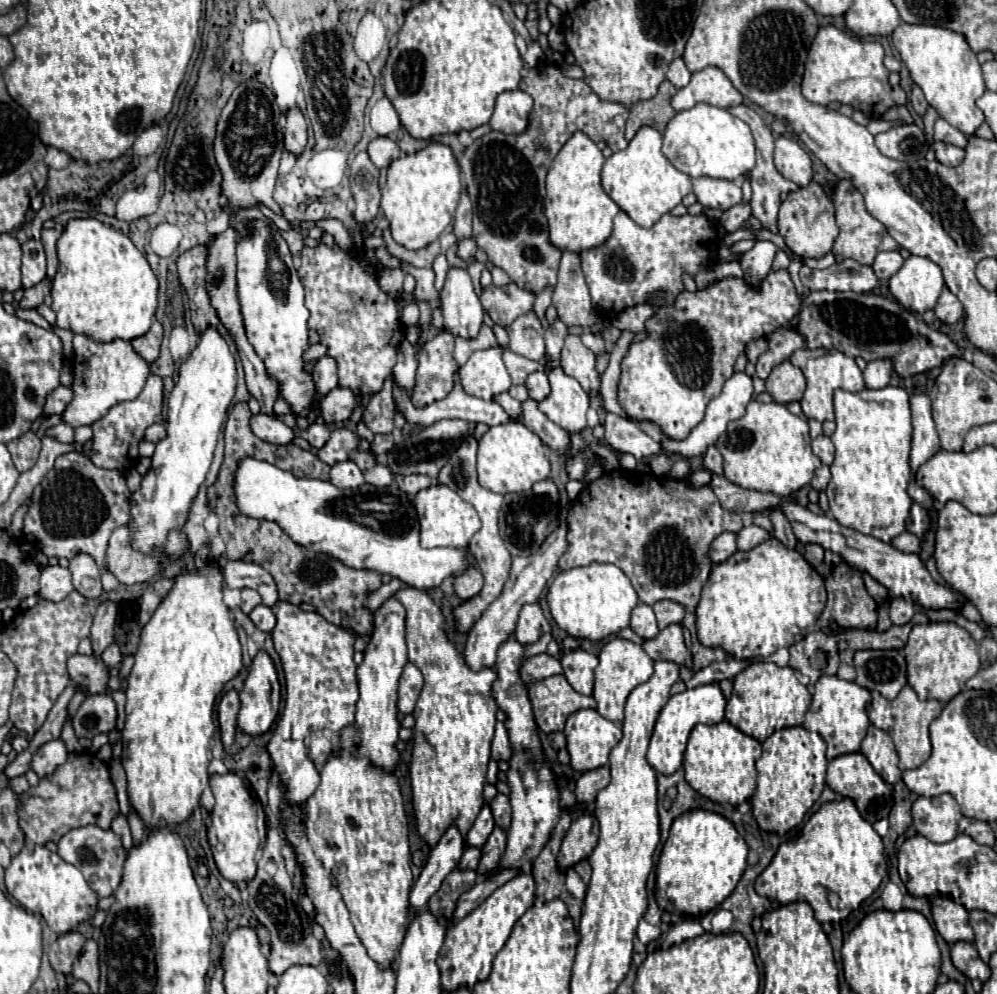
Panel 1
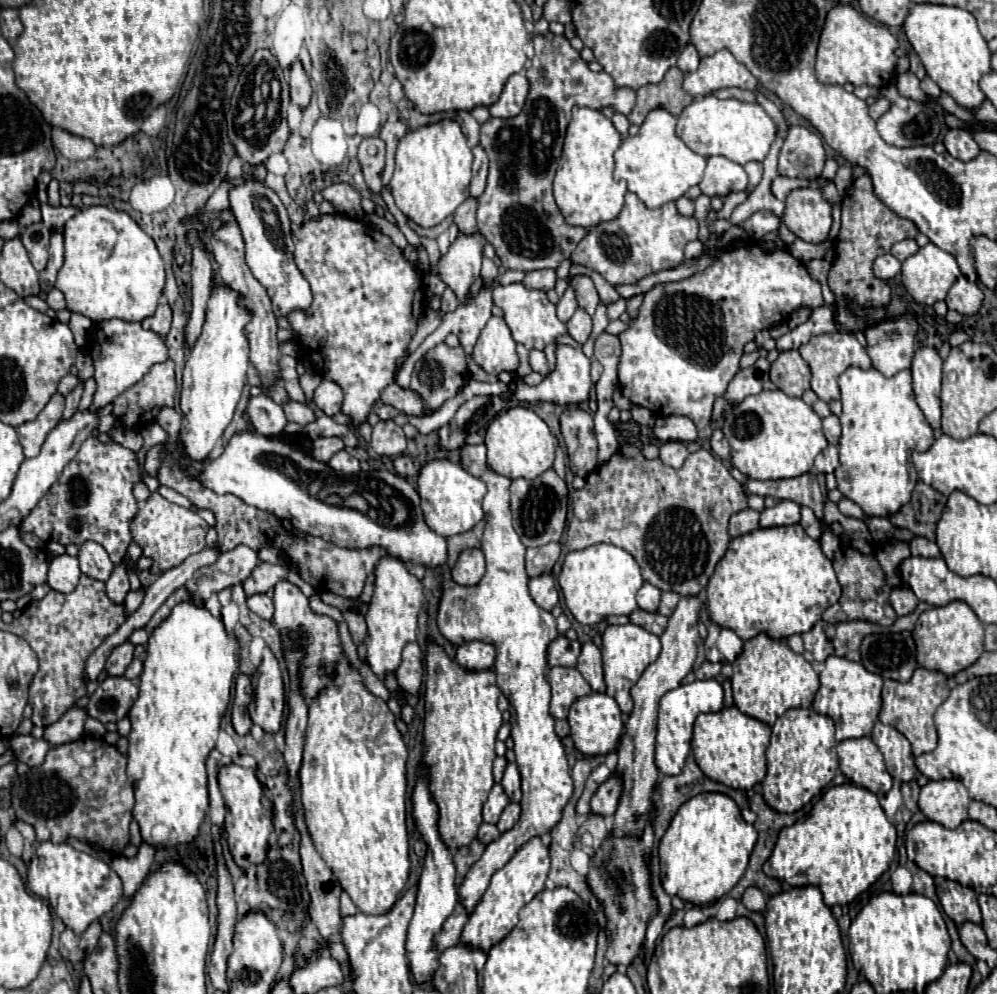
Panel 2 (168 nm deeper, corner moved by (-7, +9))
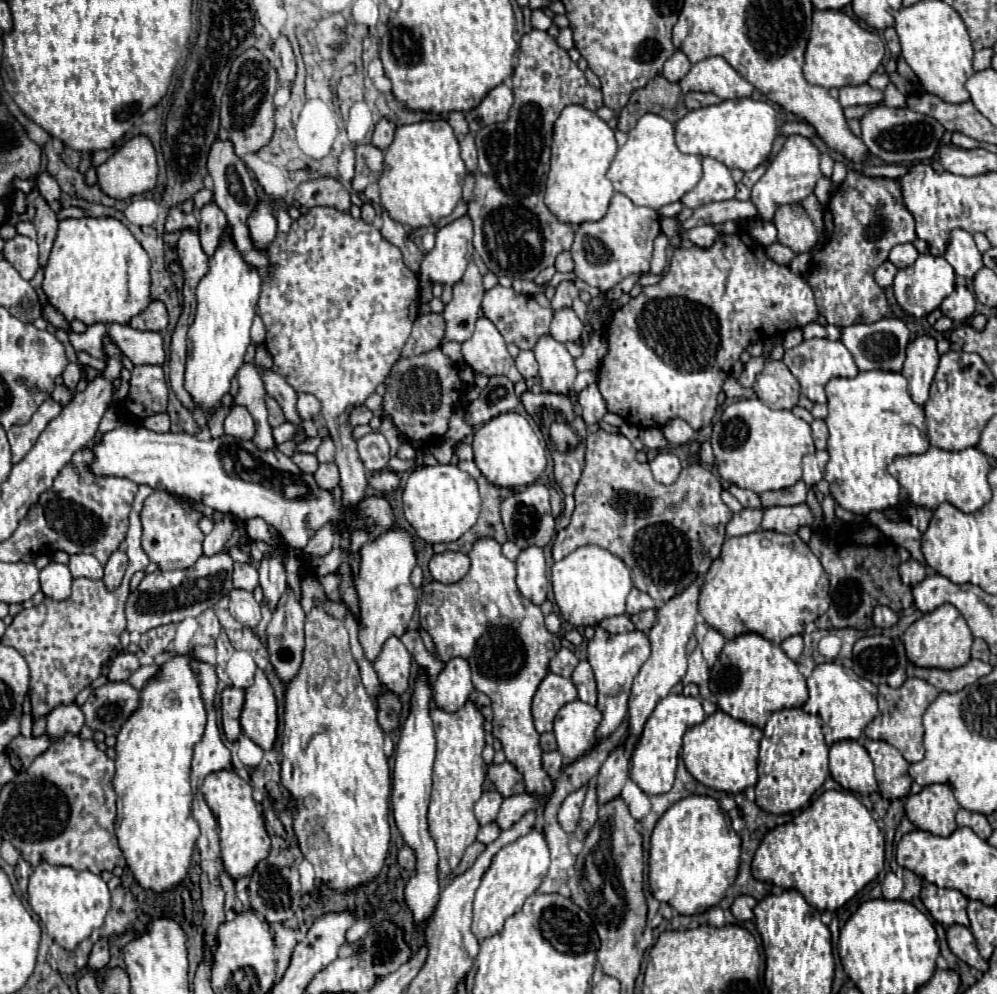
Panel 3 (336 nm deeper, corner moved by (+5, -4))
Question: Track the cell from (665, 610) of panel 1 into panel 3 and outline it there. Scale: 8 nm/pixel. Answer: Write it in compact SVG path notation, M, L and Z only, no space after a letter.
M656 609L642 611L642 613L638 613L638 617L630 617L630 619L632 619L632 623L636 625L638 631L648 633L654 627L654 623L656 623Z

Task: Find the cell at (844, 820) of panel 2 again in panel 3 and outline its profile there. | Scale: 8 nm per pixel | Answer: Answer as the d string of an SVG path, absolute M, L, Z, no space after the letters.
M826 791L790 823L774 827L754 853L752 875L758 881L772 883L780 889L796 889L818 911L836 911L850 901L864 885L868 885L884 867L884 835L880 833L872 813L850 791Z

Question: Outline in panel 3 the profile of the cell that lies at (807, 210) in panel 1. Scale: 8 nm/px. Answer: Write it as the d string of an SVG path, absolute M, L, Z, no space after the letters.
M780 205L774 215L774 225L778 229L778 243L790 247L794 253L812 251L818 241L816 227L802 205Z

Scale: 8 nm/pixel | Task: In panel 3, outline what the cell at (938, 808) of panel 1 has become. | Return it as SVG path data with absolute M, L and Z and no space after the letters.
M928 785L916 795L908 795L906 817L922 831L948 837L958 827L954 821L960 805L950 785Z

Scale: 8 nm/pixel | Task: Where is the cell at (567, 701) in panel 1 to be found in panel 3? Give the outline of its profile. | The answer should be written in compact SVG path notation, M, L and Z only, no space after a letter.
M548 673L536 695L534 695L534 703L532 703L532 715L534 715L534 725L538 733L546 733L552 731L552 721L556 717L556 713L570 701L576 701L576 687L572 685L570 679L564 679L556 673Z

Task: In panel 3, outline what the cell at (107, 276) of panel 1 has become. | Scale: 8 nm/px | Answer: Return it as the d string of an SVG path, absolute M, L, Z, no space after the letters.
M82 217L82 219L64 219L58 225L58 237L54 241L48 265L44 269L42 289L66 321L82 321L84 325L94 323L120 323L128 325L132 317L140 315L150 305L150 257L134 235L112 217Z

